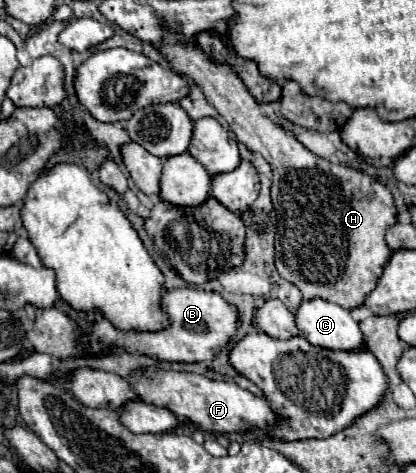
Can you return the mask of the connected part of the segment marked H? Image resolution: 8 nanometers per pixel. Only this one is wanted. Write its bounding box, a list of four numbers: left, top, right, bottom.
[160,34,396,308]

